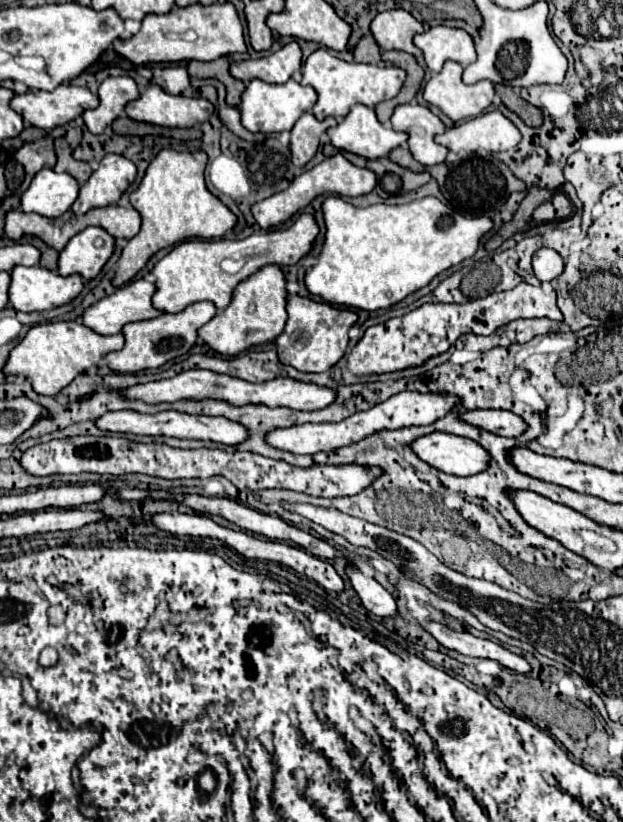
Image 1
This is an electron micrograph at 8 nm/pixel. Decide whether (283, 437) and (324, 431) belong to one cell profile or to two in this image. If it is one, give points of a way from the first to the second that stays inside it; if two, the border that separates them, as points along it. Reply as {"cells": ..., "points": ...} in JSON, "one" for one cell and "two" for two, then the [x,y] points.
{"cells":"one","points":[[304,433]]}

